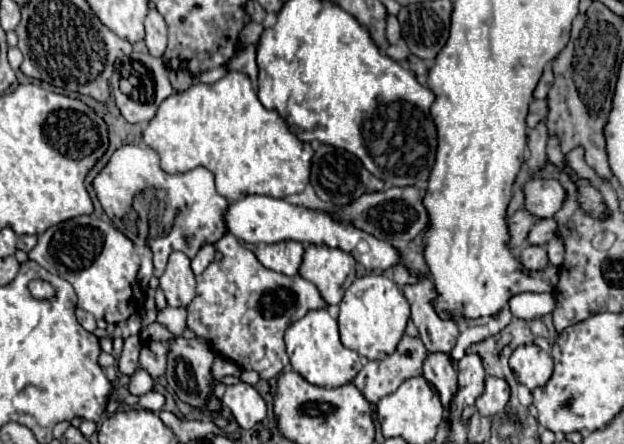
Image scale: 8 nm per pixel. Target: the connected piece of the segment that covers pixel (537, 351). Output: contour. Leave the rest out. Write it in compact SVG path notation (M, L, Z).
M526 344L514 350L514 354L510 356L510 368L520 384L534 390L550 380L552 358L542 348L534 344Z

